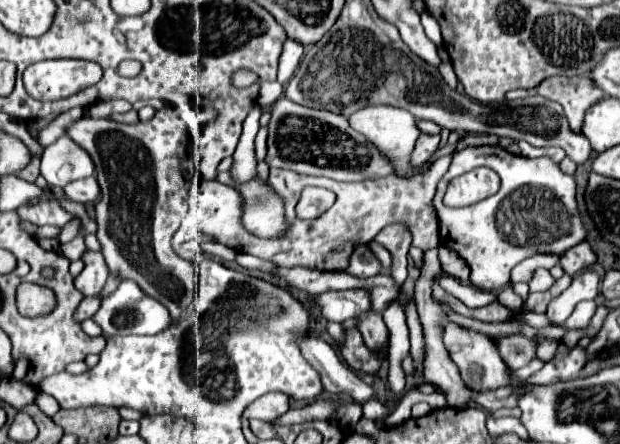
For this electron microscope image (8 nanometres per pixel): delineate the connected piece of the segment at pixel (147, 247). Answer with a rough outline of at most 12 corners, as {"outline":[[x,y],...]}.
{"outline":[[177,109],[67,135],[95,163],[109,273],[173,319],[171,237],[189,213],[191,133]]}

